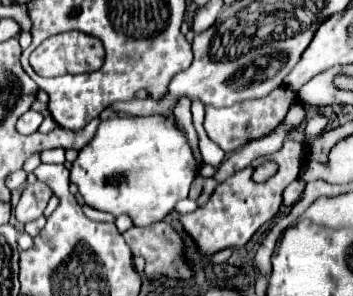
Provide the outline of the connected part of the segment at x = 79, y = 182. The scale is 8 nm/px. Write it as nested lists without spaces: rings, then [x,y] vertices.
[[[174,114],[108,118],[100,122],[96,136],[78,152],[78,158],[72,164],[72,182],[78,186],[84,202],[96,210],[110,212],[112,216],[128,214],[134,218],[134,226],[150,226],[164,220],[174,210],[176,202],[188,196],[196,174],[196,158],[186,140],[186,134],[176,124]]]

